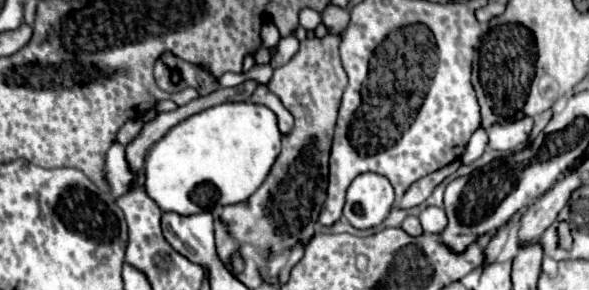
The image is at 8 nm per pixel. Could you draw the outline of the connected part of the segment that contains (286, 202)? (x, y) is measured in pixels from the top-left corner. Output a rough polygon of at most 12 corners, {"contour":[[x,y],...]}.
{"contour":[[305,39],[267,87],[295,117],[263,185],[219,219],[273,259],[327,197],[347,73]]}

